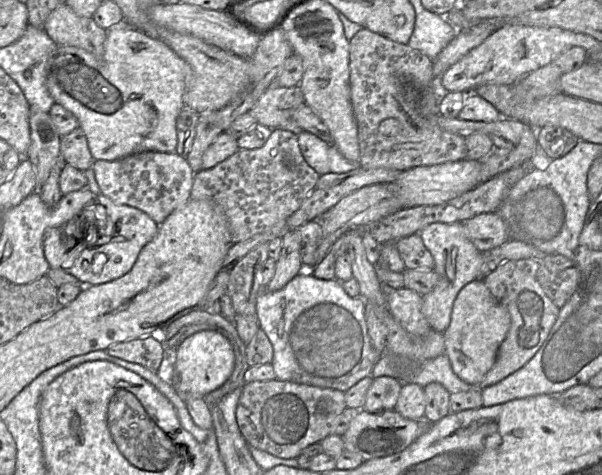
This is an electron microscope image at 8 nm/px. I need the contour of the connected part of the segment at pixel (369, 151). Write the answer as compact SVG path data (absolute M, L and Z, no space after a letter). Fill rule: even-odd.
M361 28L350 40L349 42L349 69L350 69L350 100L353 109L353 113L357 123L357 135L358 135L358 145L360 154L360 166L365 169L374 168L387 168L396 171L404 171L413 167L419 166L431 166L442 164L446 162L455 162L459 160L465 160L467 155L467 147L465 143L465 137L458 134L453 134L448 131L443 130L438 125L438 102L432 91L432 60L424 55L417 49L410 47L408 44L401 44L395 42L381 34L370 31L367 28ZM387 118L397 119L400 123L399 133L392 137L383 136L379 133L378 127L381 121Z

